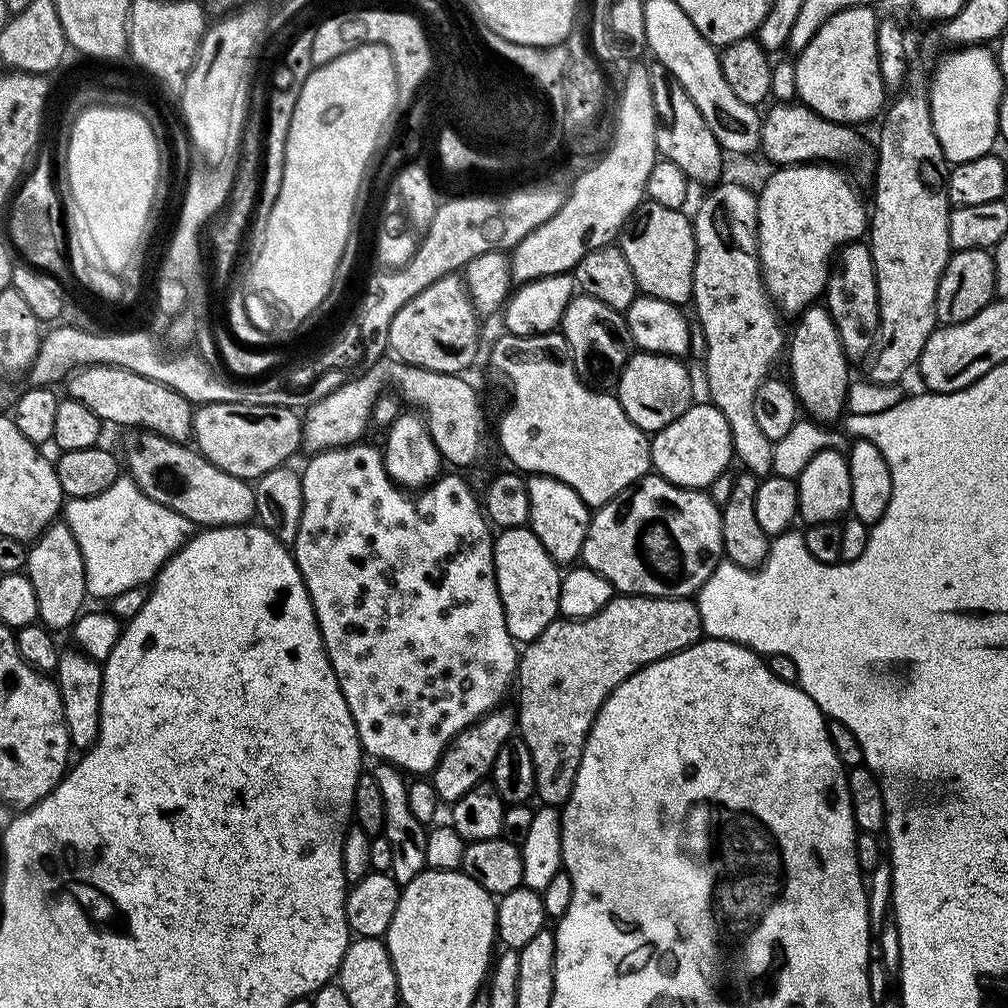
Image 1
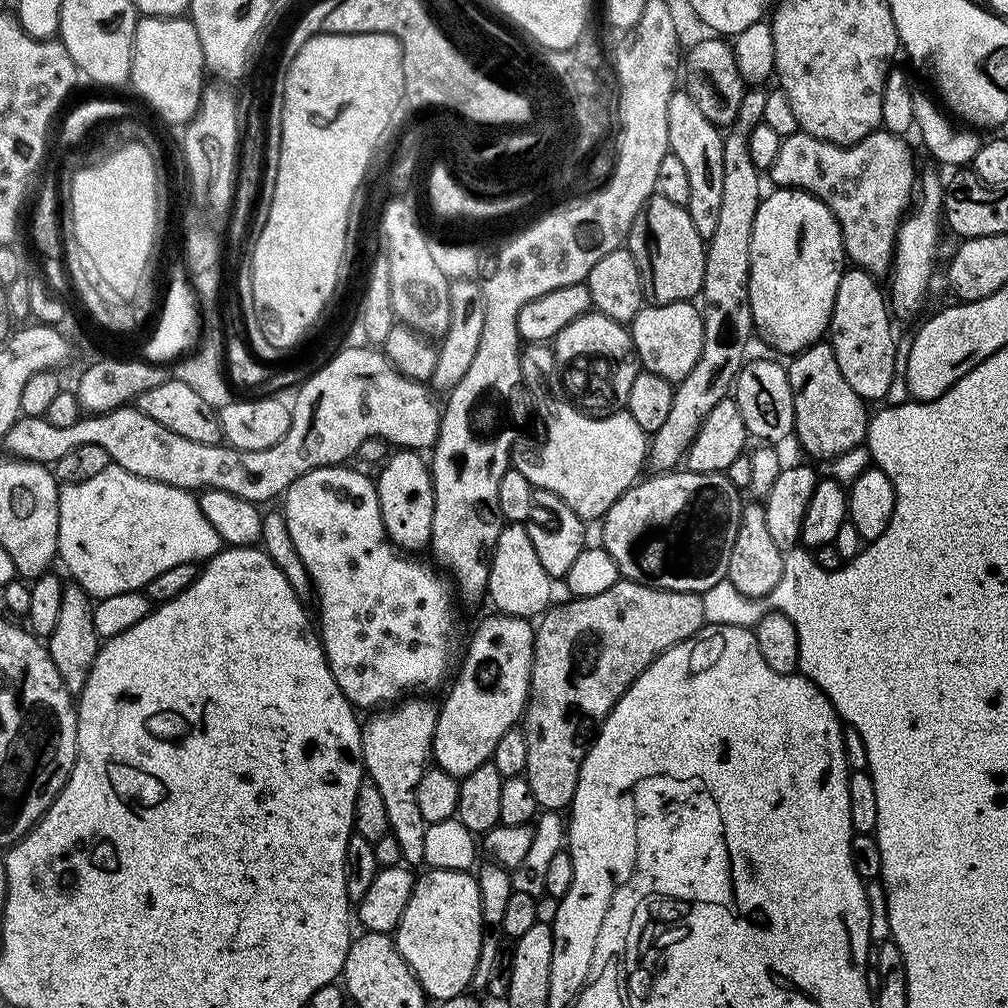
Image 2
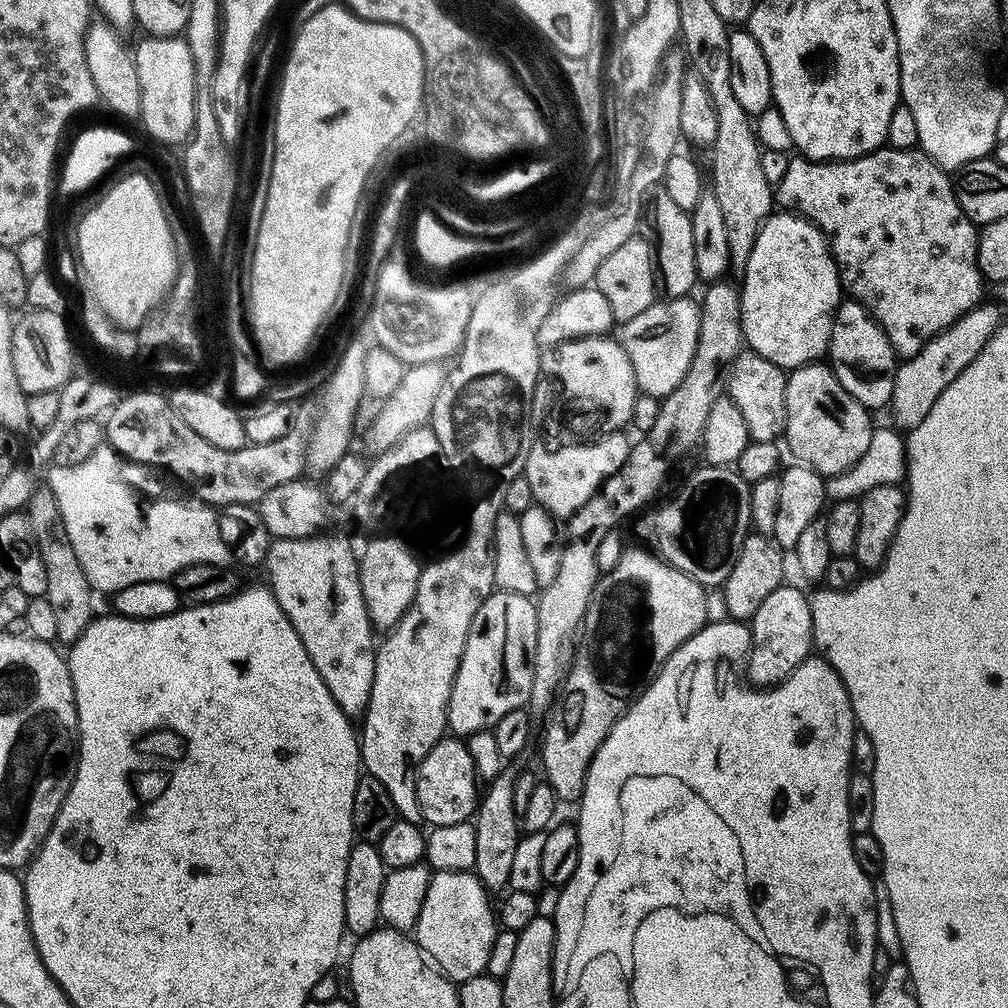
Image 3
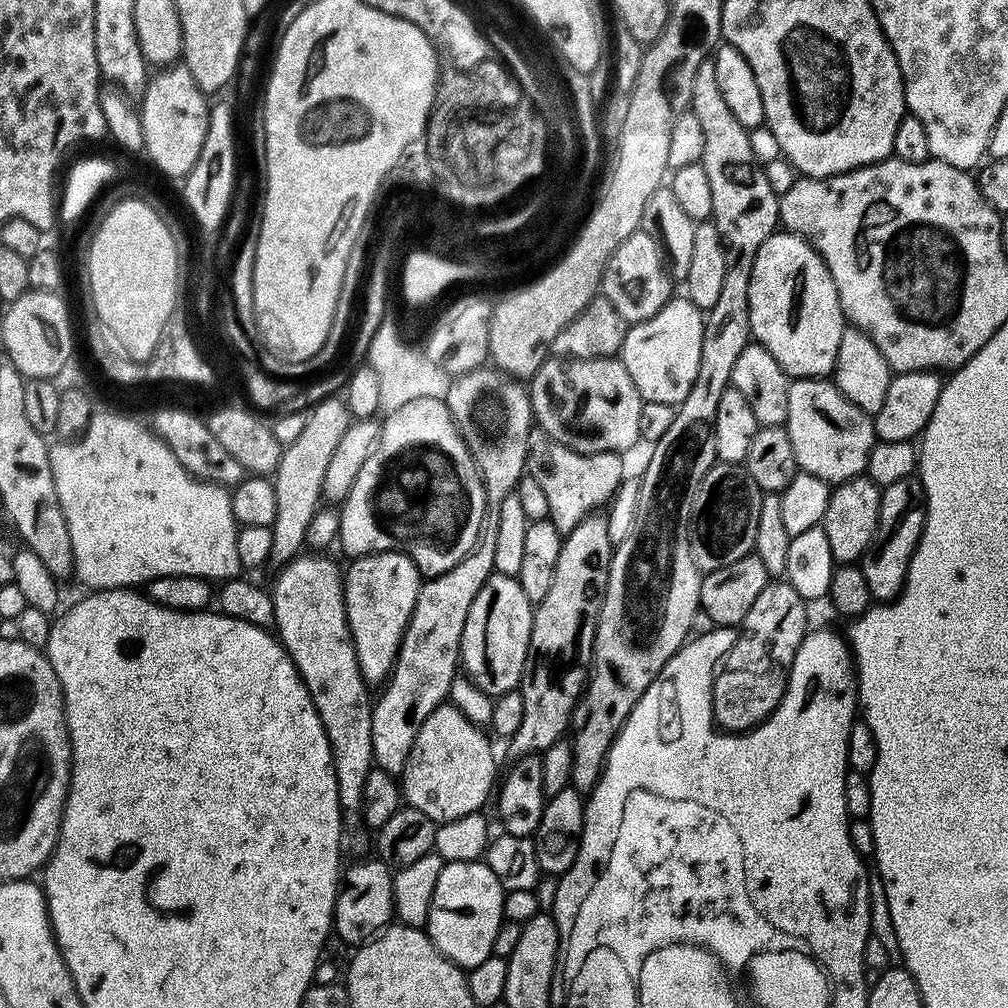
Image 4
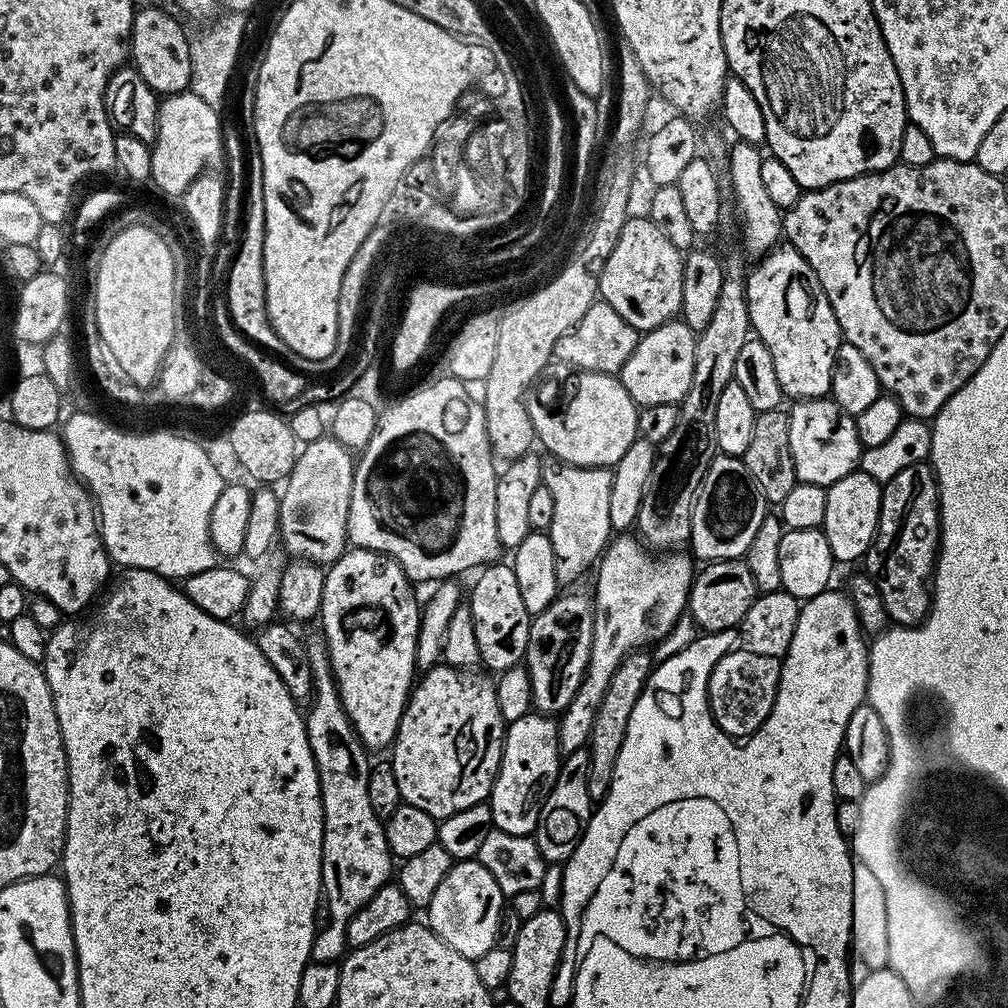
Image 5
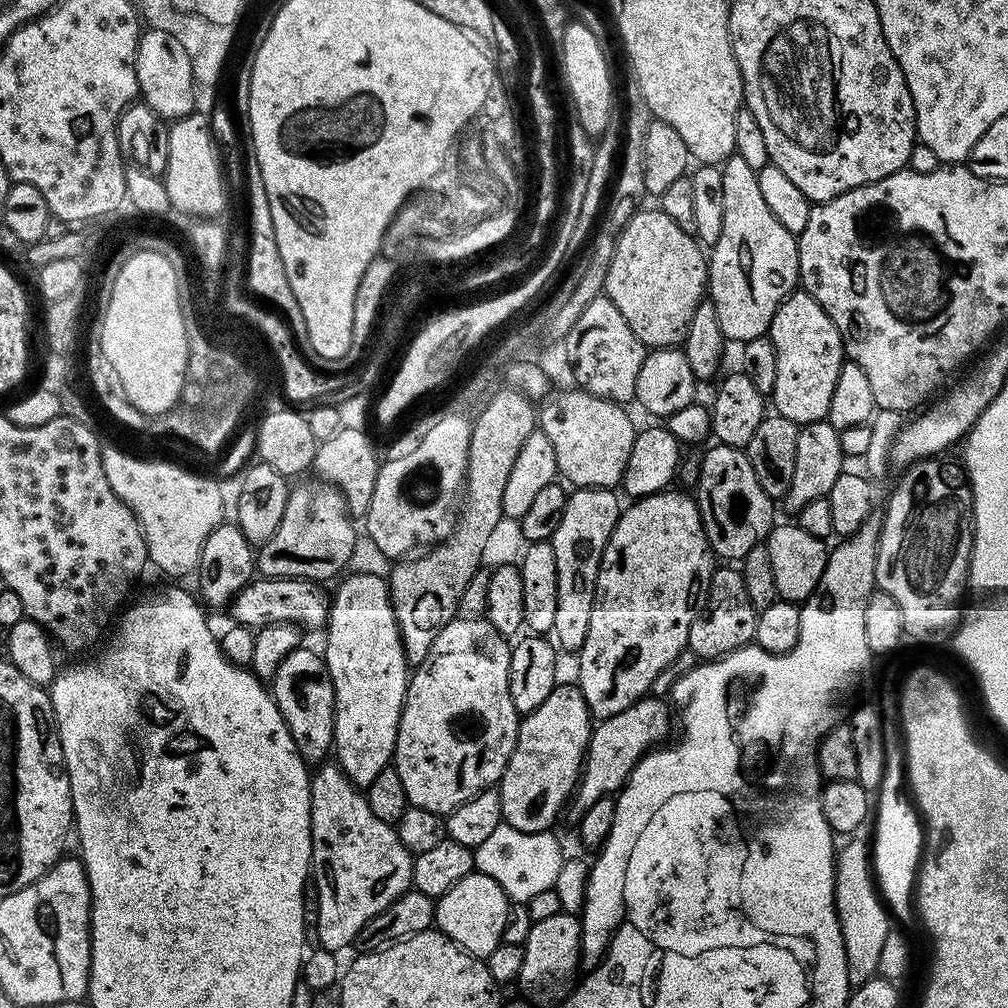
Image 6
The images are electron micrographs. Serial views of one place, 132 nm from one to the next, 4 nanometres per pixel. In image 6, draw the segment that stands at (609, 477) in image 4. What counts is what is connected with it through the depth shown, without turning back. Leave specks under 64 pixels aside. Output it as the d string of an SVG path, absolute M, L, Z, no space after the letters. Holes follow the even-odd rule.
M576 488L566 502L562 526L558 526L550 541L558 570L558 610L552 632L555 643L572 654L579 653L590 630L590 614L596 600L596 579L602 554L622 511L622 503L616 494L610 488Z

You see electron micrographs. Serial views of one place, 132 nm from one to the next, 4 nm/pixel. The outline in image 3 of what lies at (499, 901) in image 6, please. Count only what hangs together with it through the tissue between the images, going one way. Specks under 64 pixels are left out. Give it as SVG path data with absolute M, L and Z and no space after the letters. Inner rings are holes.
M437 871L430 882L430 890L426 890L426 902L422 902L422 914L414 929L414 939L420 945L420 951L427 954L431 963L453 982L474 978L488 967L490 946L498 931L498 916L488 897L490 892L471 871Z

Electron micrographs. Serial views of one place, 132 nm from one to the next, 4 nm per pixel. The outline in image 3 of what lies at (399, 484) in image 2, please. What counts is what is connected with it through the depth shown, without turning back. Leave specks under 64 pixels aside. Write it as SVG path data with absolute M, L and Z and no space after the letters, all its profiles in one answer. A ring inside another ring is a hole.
M380 536L377 540L370 541L365 546L364 552L362 548L358 559L360 561L360 589L373 629L391 630L412 605L412 599L418 590L421 561L416 561L416 556L408 549L407 542L399 540L396 536Z

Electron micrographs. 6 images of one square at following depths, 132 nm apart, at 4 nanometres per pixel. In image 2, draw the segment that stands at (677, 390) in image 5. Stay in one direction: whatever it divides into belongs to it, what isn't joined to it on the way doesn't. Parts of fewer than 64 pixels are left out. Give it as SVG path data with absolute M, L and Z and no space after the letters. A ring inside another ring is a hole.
M692 302L645 306L633 318L630 331L639 367L673 382L684 380L702 354L704 317L701 309Z

